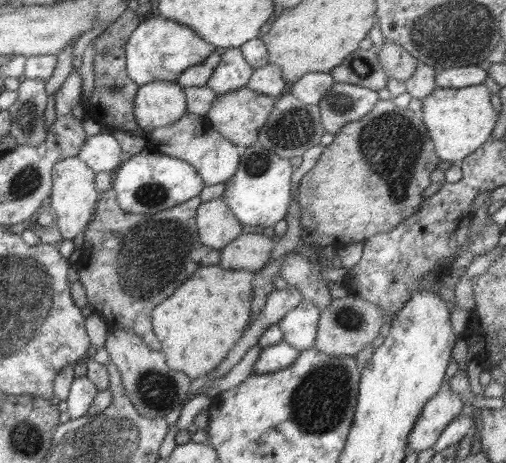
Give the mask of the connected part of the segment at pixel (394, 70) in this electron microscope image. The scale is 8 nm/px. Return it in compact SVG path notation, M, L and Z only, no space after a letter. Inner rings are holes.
M384 40L380 50L374 51L388 78L405 82L415 72L417 59L397 43Z

